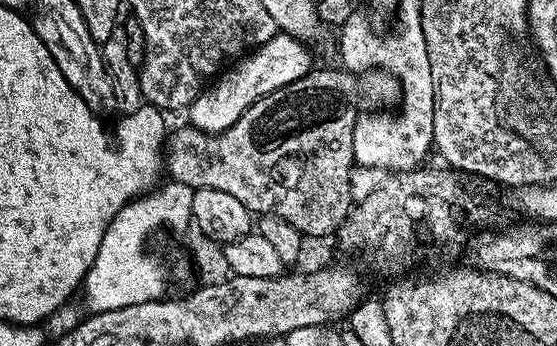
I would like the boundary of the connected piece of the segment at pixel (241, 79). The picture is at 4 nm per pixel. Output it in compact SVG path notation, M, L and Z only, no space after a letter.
M277 33L269 41L259 44L246 58L239 61L244 63L236 62L231 65L236 67L228 66L192 101L189 108L190 126L196 127L198 131L208 131L211 135L219 135L225 129L229 129L247 112L249 105L305 77L307 72L312 70L313 63L311 63L311 55L307 52L307 47L308 44L304 40L282 33Z

